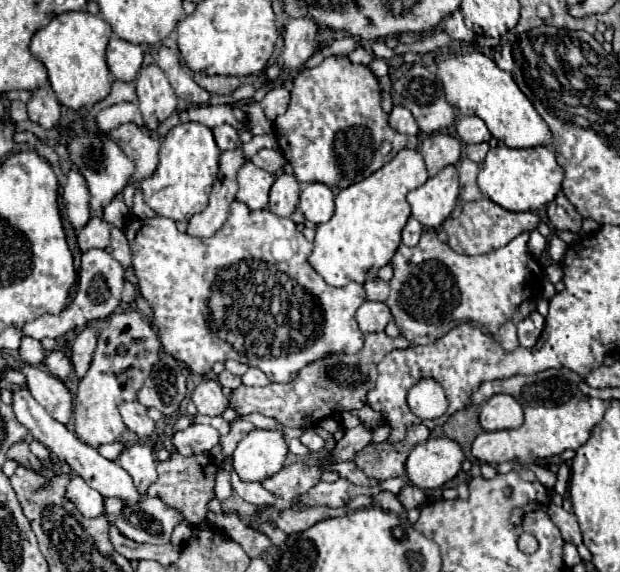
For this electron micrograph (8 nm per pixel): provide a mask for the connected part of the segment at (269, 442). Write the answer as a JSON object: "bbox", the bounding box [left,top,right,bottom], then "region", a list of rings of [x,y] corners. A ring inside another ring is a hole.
{"bbox":[232,430,288,482],"region":[[[252,430],[234,450],[232,466],[242,480],[262,482],[286,466],[288,446],[282,430]]]}

